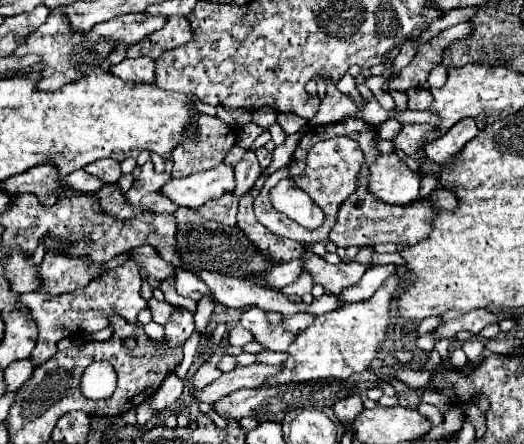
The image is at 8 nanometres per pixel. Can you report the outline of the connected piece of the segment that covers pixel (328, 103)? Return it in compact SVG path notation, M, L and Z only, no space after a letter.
M326 73L320 75L322 81L326 83L326 95L320 103L320 109L316 113L314 119L310 119L310 125L312 127L322 127L322 125L330 125L330 123L338 123L344 115L354 115L354 113L360 113L362 107L356 105L356 101L348 95L342 95L336 85L328 79Z

